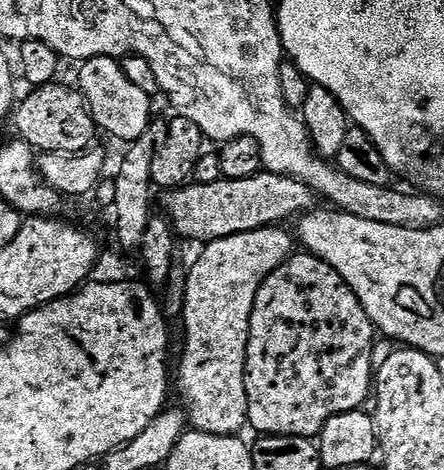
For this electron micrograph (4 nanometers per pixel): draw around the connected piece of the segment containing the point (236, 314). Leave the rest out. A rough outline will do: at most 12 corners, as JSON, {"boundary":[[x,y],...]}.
{"boundary":[[285,227],[211,241],[185,277],[181,389],[196,432],[249,419],[255,295]]}

